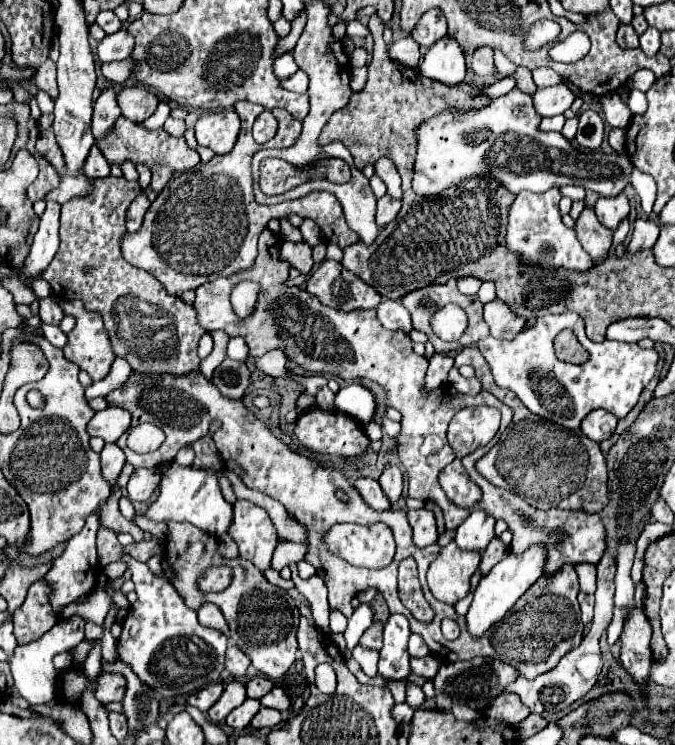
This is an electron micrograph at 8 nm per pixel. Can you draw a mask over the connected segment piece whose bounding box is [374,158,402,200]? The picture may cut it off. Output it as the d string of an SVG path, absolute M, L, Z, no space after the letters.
M380 158L374 164L374 168L376 168L376 176L380 176L384 180L384 184L388 186L388 194L394 200L400 200L402 198L402 188L400 188L400 176L398 176L394 164L388 158Z

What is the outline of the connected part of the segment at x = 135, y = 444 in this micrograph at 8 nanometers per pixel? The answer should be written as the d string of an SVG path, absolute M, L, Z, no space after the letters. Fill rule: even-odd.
M140 424L130 430L128 448L134 452L154 452L164 442L164 432L154 424Z

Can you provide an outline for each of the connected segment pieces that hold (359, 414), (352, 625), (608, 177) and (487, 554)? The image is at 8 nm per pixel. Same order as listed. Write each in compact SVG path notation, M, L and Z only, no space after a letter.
M352 382L350 386L340 388L334 406L336 410L356 418L360 424L368 424L376 414L376 396L362 384Z
M360 604L354 610L354 614L348 618L348 628L344 632L344 638L350 650L358 644L360 636L364 634L366 628L370 628L370 624L372 624L372 608L368 604Z
M518 88L478 110L444 110L422 122L414 136L418 152L412 190L422 198L440 196L446 188L474 176L492 176L512 194L522 190L544 192L562 186L582 186L598 196L612 198L622 194L630 184L634 168L626 154L580 152L560 132L542 132L532 98Z
M494 538L494 540L486 546L486 550L484 550L484 554L482 554L482 562L480 562L480 572L482 572L482 576L488 574L490 568L492 568L494 564L498 564L506 554L508 554L508 548L506 548L500 540Z

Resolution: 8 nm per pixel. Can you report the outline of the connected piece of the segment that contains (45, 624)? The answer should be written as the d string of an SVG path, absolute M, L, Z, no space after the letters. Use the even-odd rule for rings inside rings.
M38 580L28 588L24 604L14 612L14 636L18 644L28 644L38 640L56 622L58 616L48 604L48 584Z

